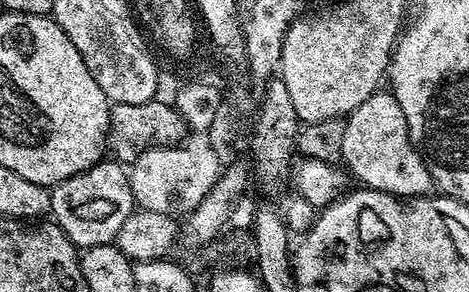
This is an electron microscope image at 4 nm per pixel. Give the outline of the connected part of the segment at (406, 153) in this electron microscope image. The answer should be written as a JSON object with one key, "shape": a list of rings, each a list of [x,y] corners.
{"shape":[[[376,91],[348,114],[342,160],[352,176],[357,177],[366,188],[391,193],[401,199],[428,196],[435,187],[422,153],[415,148],[408,135],[404,112],[395,97],[387,91]]]}

